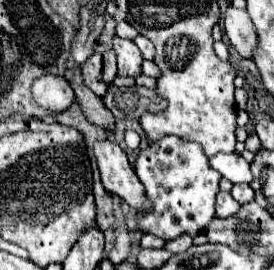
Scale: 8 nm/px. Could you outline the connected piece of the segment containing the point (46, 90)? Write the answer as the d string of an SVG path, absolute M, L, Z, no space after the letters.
M44 75L32 85L32 95L36 103L52 113L66 111L74 103L74 91L64 77Z

